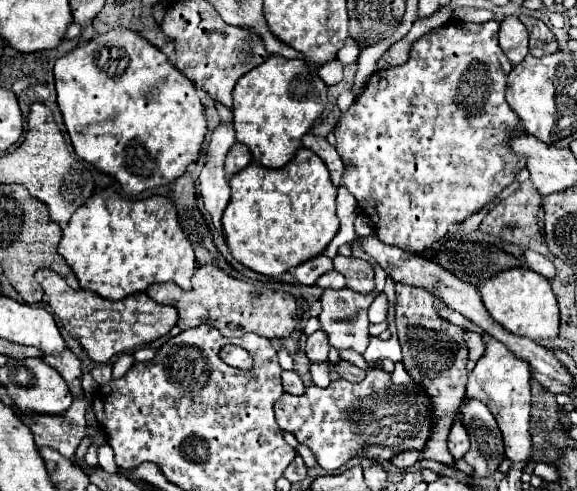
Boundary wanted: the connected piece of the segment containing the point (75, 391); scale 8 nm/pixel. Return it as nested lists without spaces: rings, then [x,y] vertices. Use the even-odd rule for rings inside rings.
[[[67,350],[63,354],[57,354],[57,356],[55,354],[43,354],[43,360],[63,376],[63,380],[67,382],[67,386],[69,386],[69,390],[75,398],[85,396],[83,388],[81,388],[81,374],[83,374],[81,372],[81,362],[71,350]]]

